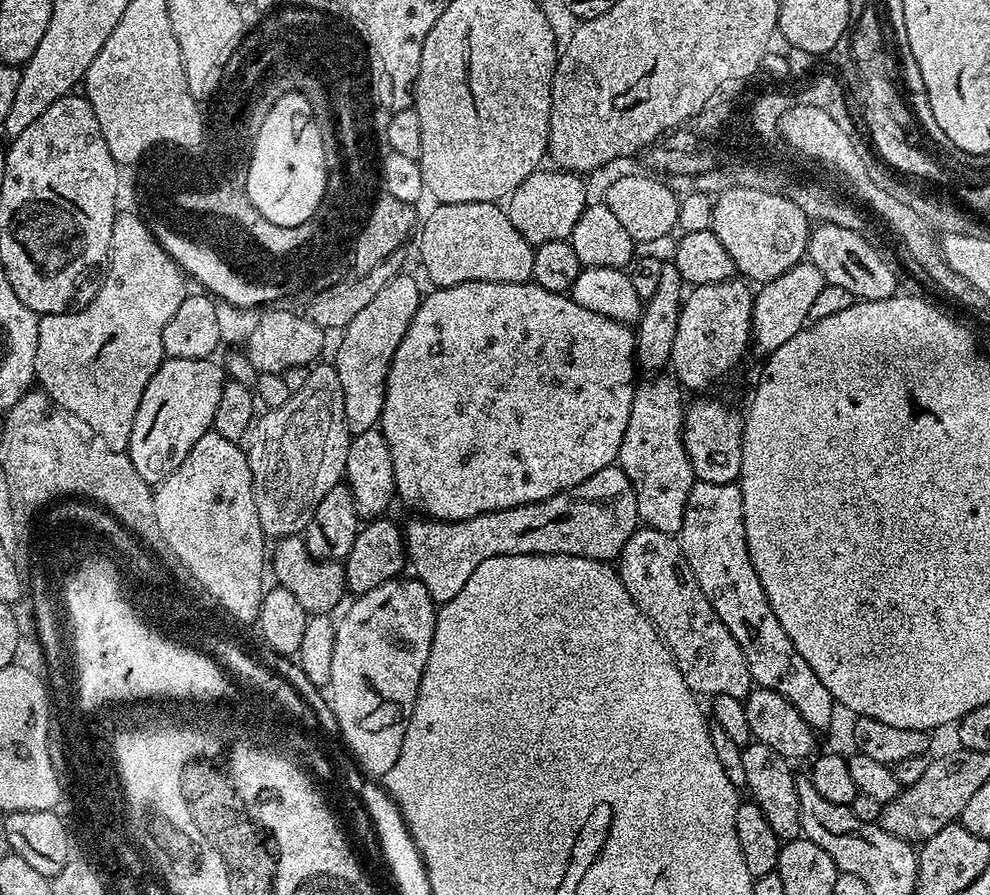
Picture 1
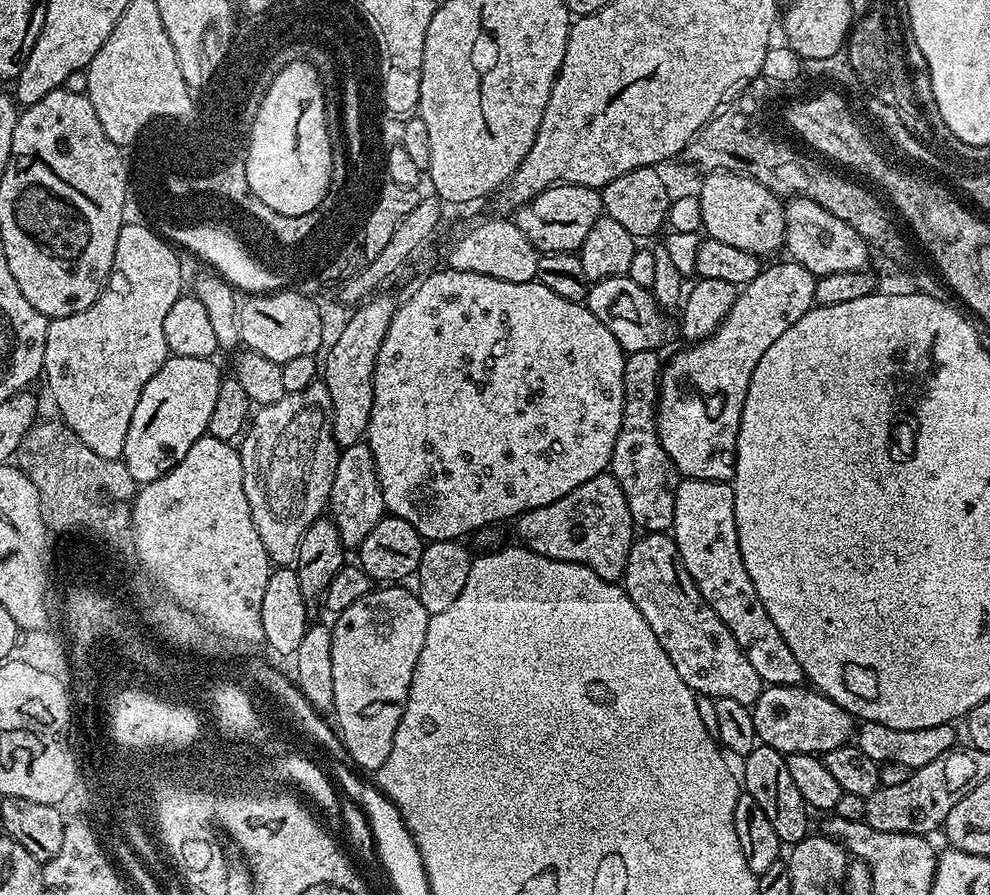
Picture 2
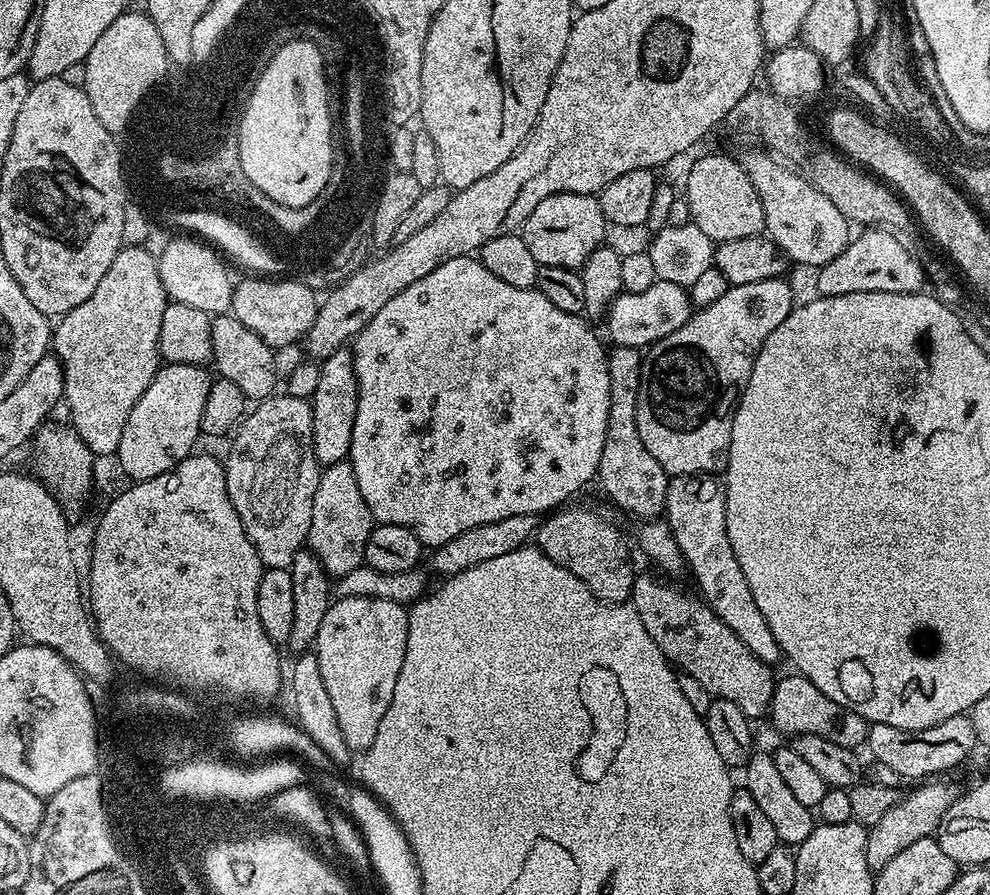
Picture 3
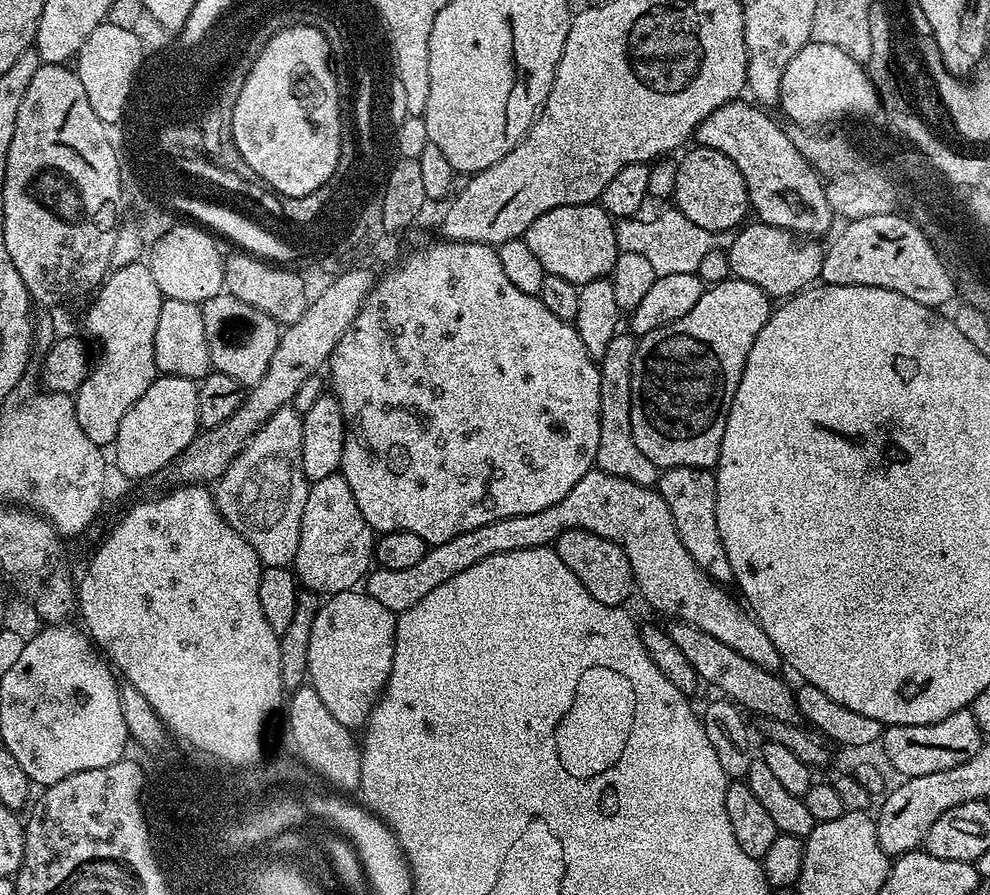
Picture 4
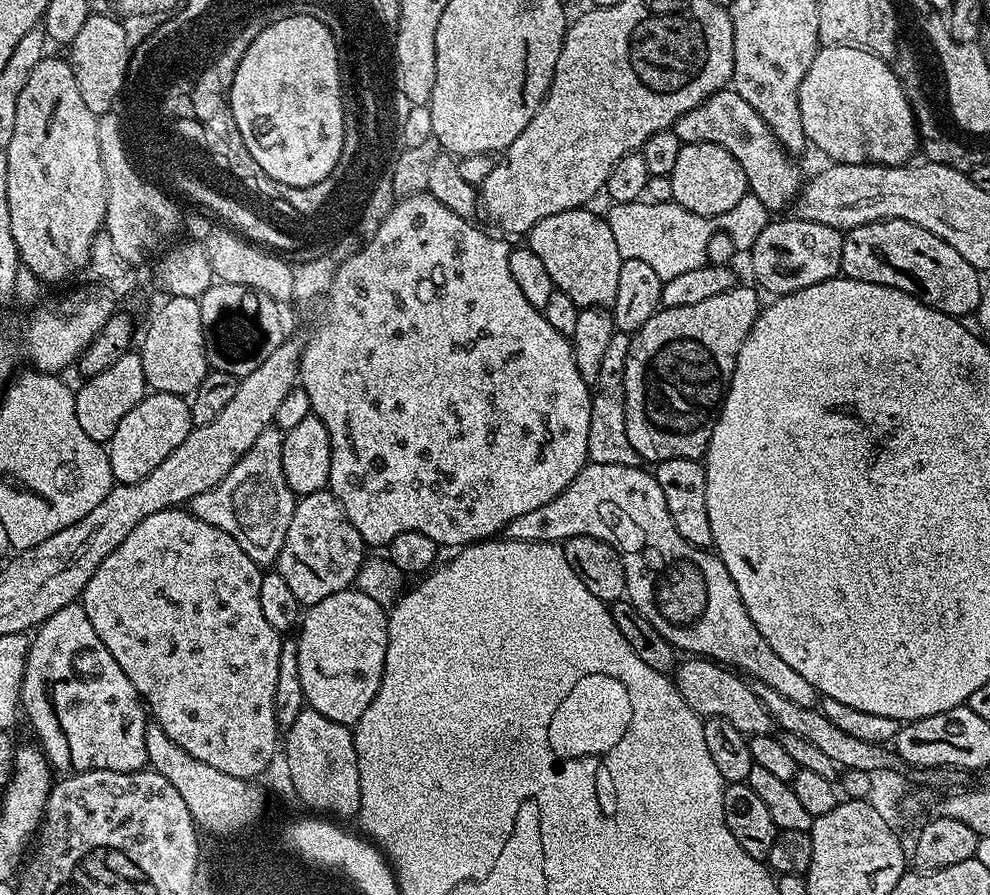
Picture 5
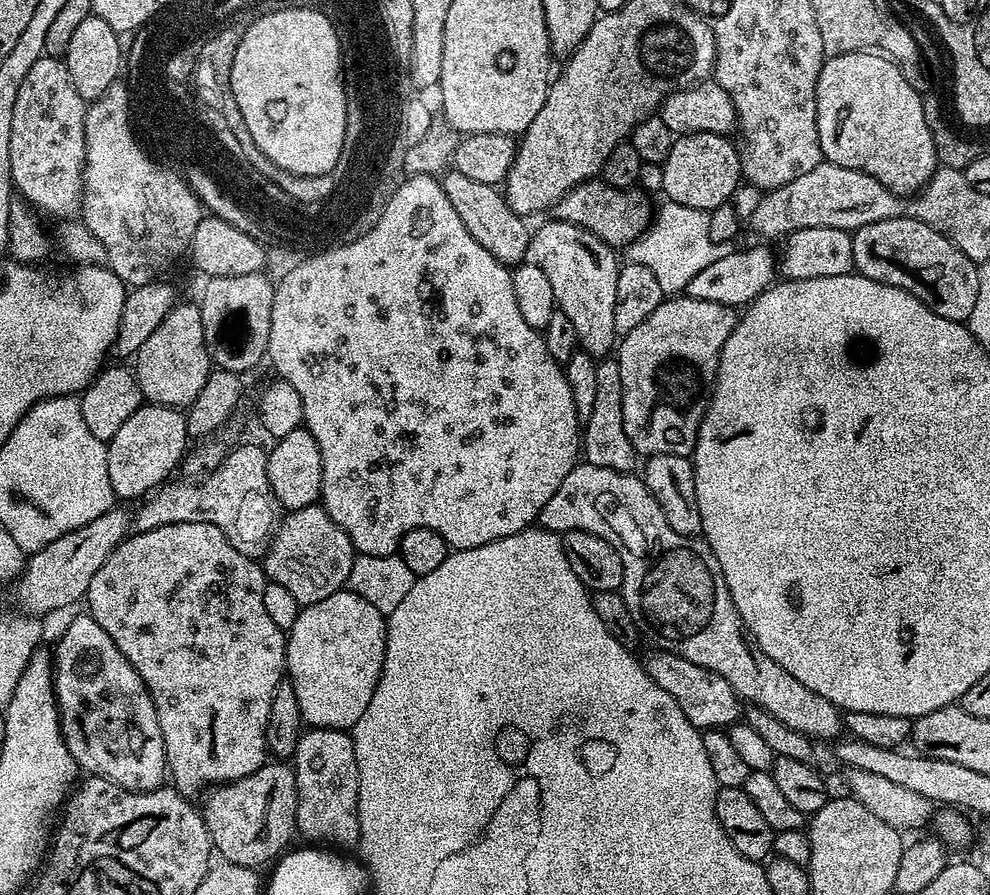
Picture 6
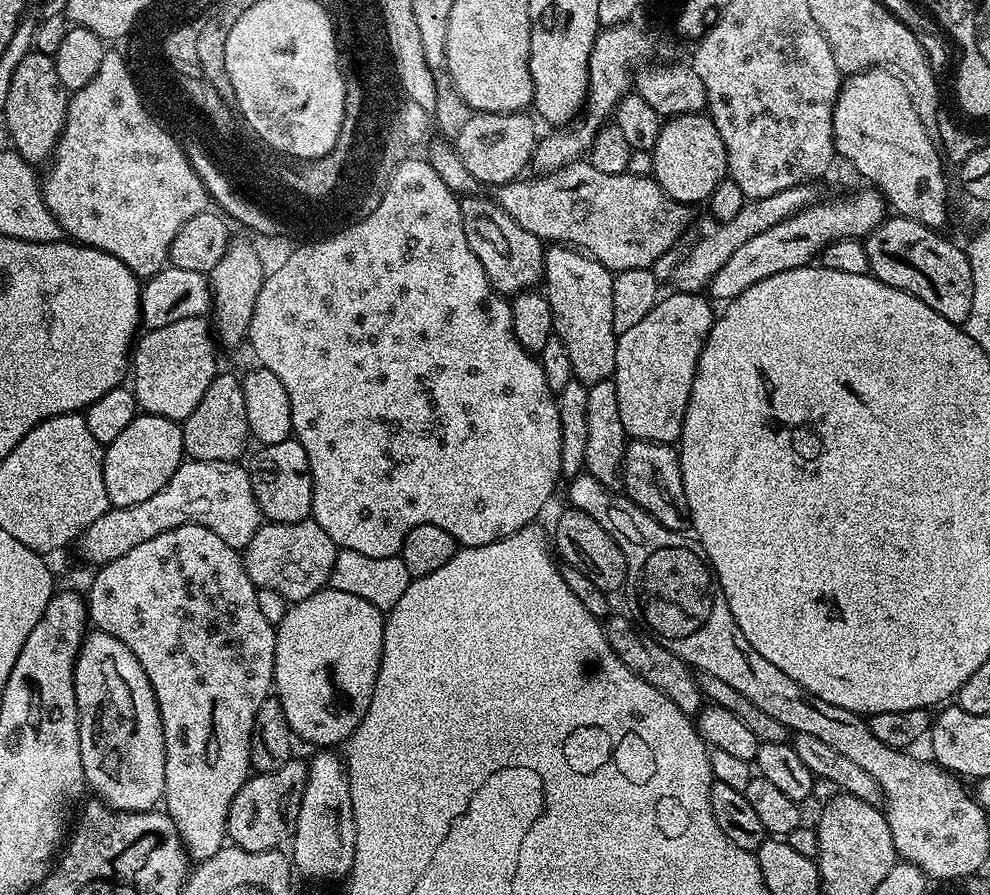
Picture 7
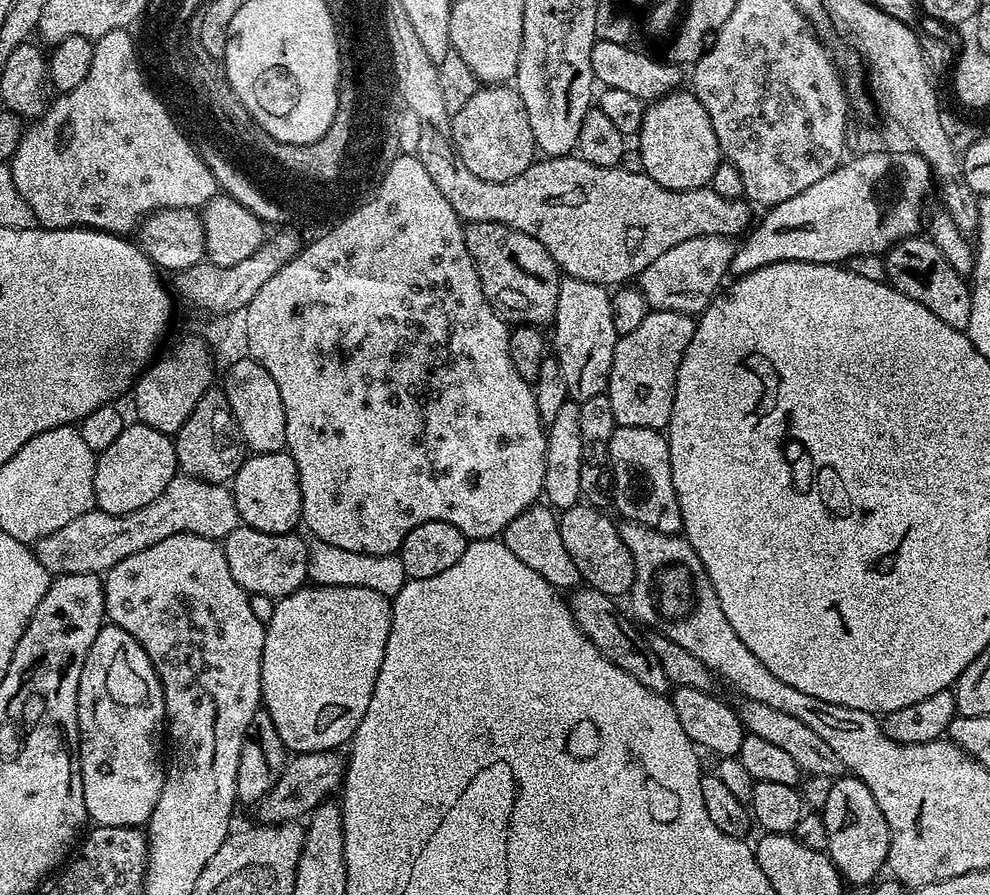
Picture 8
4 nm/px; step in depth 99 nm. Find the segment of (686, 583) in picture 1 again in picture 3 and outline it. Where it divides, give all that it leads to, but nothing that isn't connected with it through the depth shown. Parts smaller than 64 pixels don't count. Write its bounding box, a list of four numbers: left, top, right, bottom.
[630,575,777,722]

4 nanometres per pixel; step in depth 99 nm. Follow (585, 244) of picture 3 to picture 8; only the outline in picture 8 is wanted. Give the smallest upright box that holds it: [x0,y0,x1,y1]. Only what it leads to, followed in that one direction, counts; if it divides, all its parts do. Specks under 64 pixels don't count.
[550,276,617,402]

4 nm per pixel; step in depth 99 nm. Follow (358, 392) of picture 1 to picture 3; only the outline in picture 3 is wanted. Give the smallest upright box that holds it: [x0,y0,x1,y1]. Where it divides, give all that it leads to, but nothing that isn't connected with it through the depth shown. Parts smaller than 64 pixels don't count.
[311,347,358,466]

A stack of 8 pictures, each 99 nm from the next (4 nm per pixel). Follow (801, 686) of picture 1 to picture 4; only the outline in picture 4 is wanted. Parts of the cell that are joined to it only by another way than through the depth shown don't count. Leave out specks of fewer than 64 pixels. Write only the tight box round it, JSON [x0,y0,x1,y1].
[658,468,731,586]

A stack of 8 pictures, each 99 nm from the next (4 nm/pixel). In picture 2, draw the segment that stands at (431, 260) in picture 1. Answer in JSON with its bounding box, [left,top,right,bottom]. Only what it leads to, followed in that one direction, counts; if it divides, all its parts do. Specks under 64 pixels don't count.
[447,219,541,282]

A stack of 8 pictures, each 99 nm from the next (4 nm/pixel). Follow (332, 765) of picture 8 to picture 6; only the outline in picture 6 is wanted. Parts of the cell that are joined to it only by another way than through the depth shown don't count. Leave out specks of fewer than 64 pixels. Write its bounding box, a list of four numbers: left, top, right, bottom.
[202,762,297,869]

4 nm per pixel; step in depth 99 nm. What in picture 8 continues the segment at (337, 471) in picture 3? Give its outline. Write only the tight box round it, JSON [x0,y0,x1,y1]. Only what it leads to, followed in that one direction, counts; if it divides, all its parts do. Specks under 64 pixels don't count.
[222,526,309,598]

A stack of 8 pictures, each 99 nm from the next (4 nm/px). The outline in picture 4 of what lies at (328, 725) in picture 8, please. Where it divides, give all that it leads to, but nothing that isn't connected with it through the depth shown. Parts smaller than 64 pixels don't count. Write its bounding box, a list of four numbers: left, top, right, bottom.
[307,590,397,729]

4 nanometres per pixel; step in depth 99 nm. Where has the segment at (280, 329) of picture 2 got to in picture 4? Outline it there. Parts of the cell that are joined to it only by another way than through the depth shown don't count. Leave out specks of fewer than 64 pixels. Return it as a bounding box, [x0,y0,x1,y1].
[224,250,310,326]

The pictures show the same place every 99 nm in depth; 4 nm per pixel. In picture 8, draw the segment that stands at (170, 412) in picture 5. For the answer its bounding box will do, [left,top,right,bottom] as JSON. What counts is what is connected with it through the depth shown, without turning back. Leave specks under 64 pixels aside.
[94,422,178,514]

